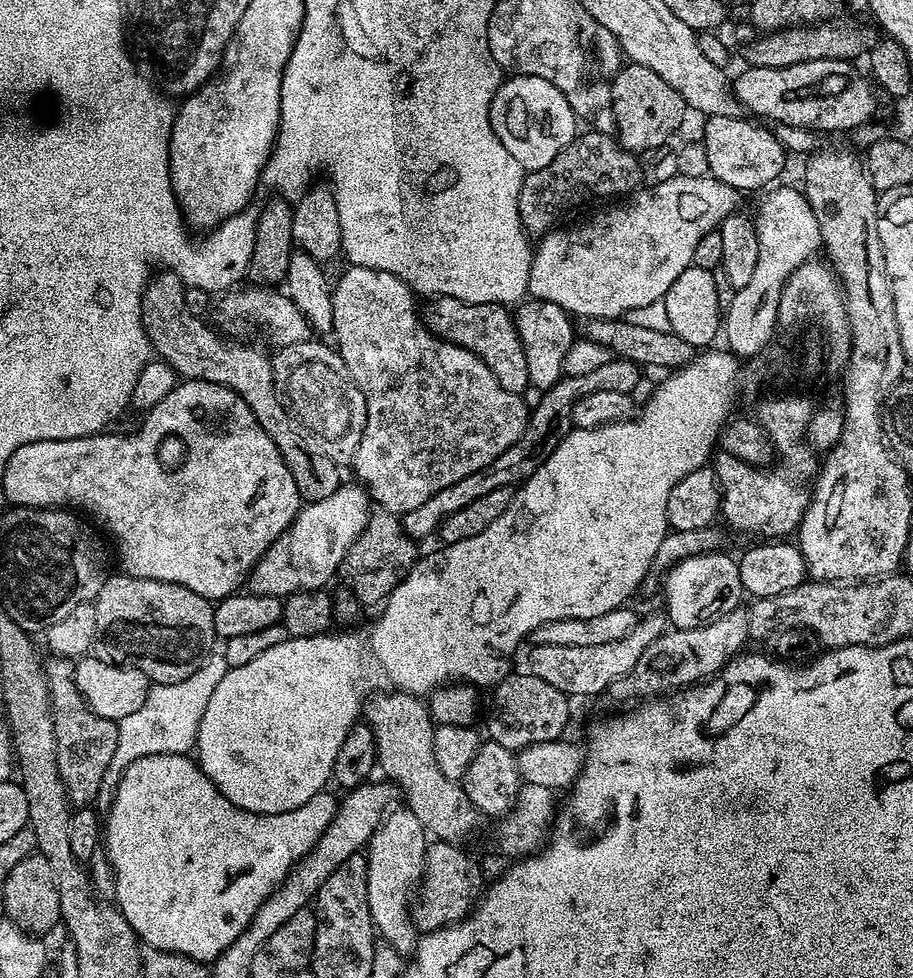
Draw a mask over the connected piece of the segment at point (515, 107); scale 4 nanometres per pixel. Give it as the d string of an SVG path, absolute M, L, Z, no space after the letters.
M515 74L503 81L492 100L492 129L529 173L539 173L578 135L578 119L562 89L544 77Z

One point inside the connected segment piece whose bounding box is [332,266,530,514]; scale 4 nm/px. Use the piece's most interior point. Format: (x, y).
(438, 413)

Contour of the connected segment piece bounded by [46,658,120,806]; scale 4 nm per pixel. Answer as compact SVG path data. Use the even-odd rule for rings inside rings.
M52 658L49 661L46 664L46 675L58 774L68 791L69 801L76 806L88 806L99 794L100 787L105 787L108 767L120 741L120 726L117 721L102 718L88 707L76 685L76 669L71 659Z

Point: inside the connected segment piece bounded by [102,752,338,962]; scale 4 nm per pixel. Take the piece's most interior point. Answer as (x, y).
(190, 869)

